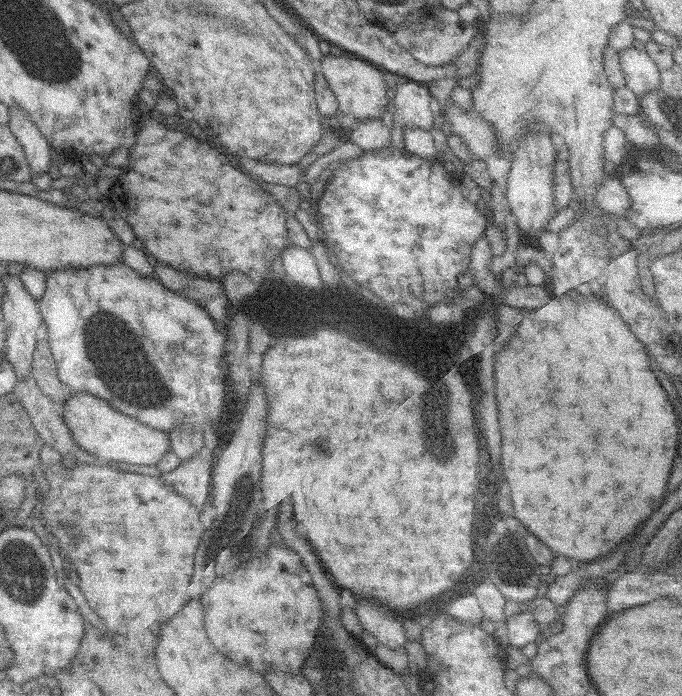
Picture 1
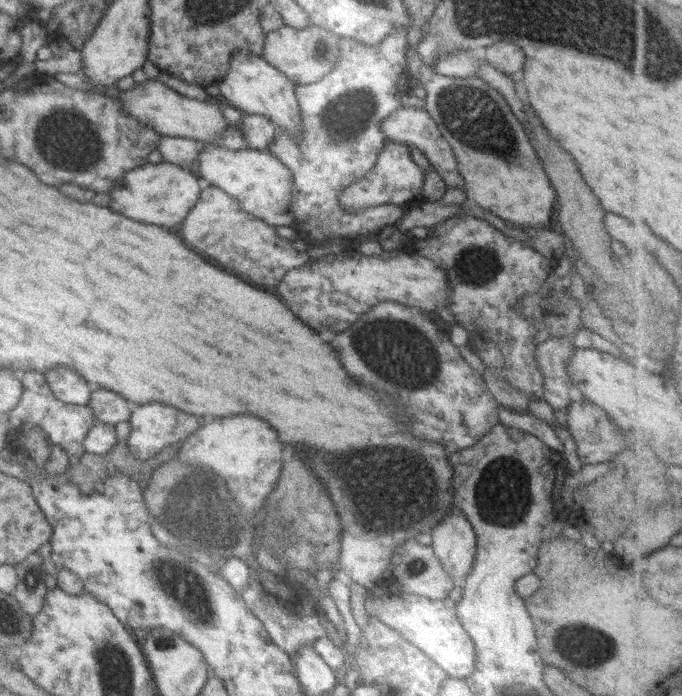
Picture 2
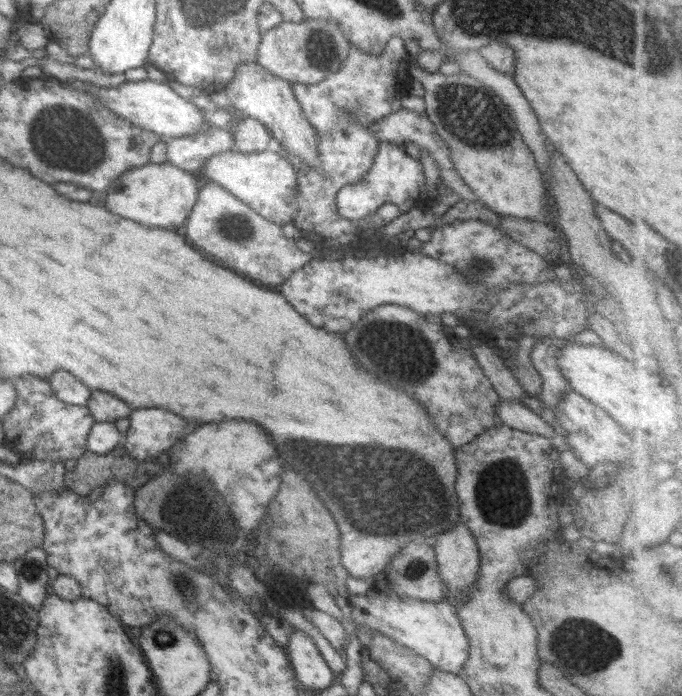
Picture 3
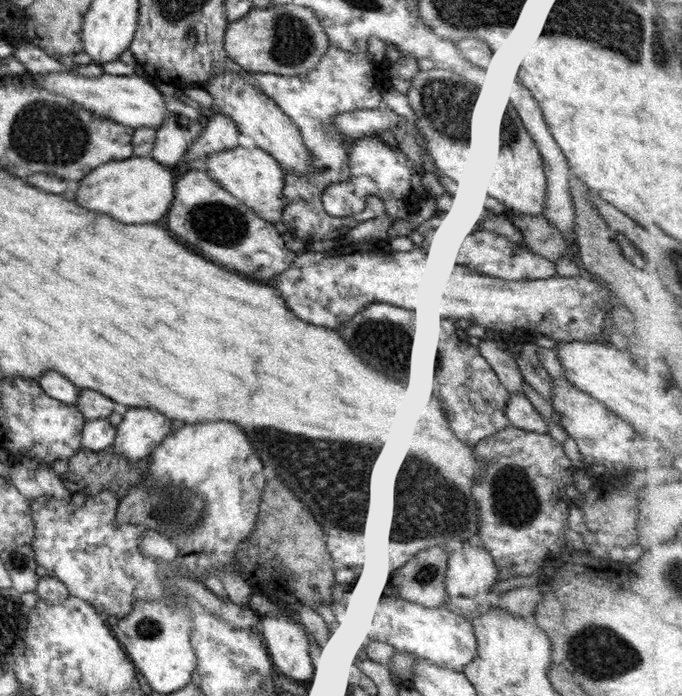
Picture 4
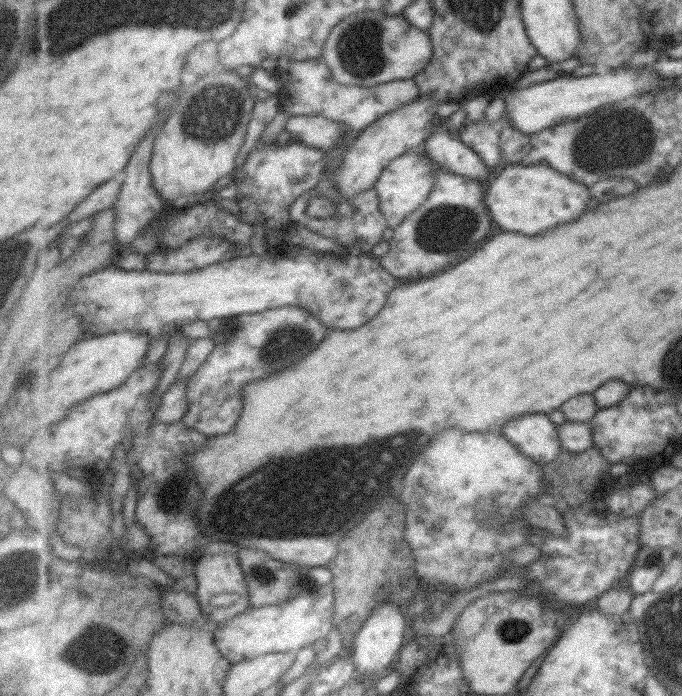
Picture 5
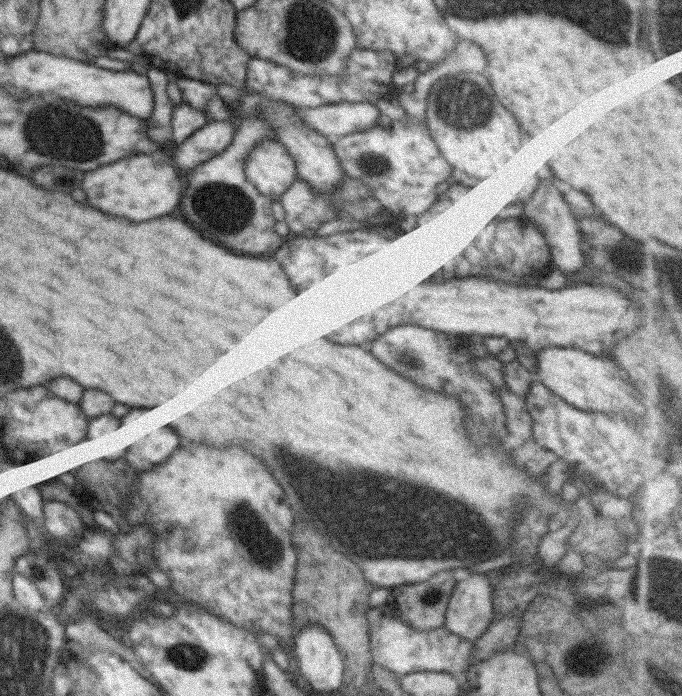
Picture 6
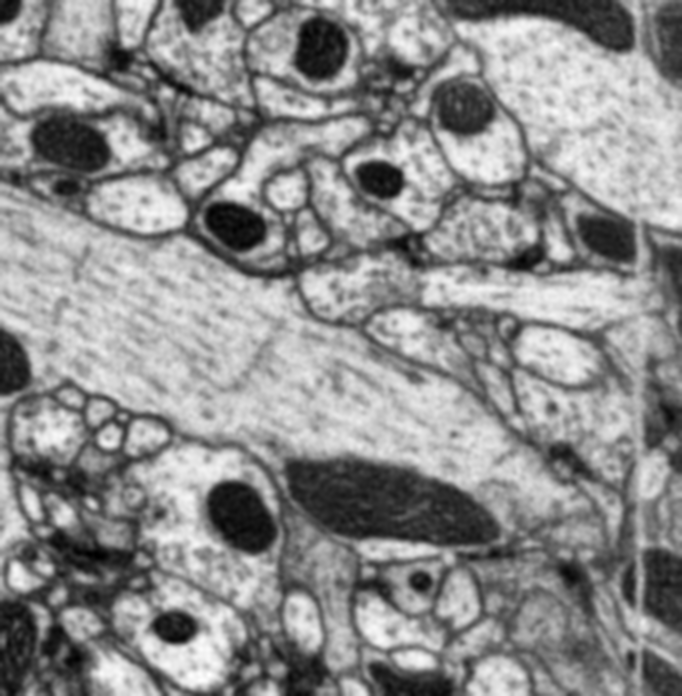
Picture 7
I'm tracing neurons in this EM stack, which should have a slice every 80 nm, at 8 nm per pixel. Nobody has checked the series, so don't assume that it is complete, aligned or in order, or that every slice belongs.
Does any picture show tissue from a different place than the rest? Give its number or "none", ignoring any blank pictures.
1

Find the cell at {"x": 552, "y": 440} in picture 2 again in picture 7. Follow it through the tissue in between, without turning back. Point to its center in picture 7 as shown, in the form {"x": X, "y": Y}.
{"x": 498, "y": 388}

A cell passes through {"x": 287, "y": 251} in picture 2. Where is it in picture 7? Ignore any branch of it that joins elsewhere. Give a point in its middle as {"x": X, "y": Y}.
{"x": 234, "y": 217}

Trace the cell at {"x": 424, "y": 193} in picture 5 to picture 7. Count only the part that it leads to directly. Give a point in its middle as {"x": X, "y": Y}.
{"x": 288, "y": 192}

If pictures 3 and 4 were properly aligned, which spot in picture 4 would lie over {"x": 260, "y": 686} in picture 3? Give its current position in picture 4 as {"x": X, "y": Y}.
{"x": 241, "y": 680}

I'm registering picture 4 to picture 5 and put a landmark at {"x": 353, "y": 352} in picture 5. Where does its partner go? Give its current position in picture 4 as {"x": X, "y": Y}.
{"x": 318, "y": 349}

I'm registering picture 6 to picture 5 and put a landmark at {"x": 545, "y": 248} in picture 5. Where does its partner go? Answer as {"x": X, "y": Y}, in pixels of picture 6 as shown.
{"x": 128, "y": 234}

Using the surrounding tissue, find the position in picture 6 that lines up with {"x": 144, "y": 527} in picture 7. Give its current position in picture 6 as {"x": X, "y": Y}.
{"x": 155, "y": 544}

